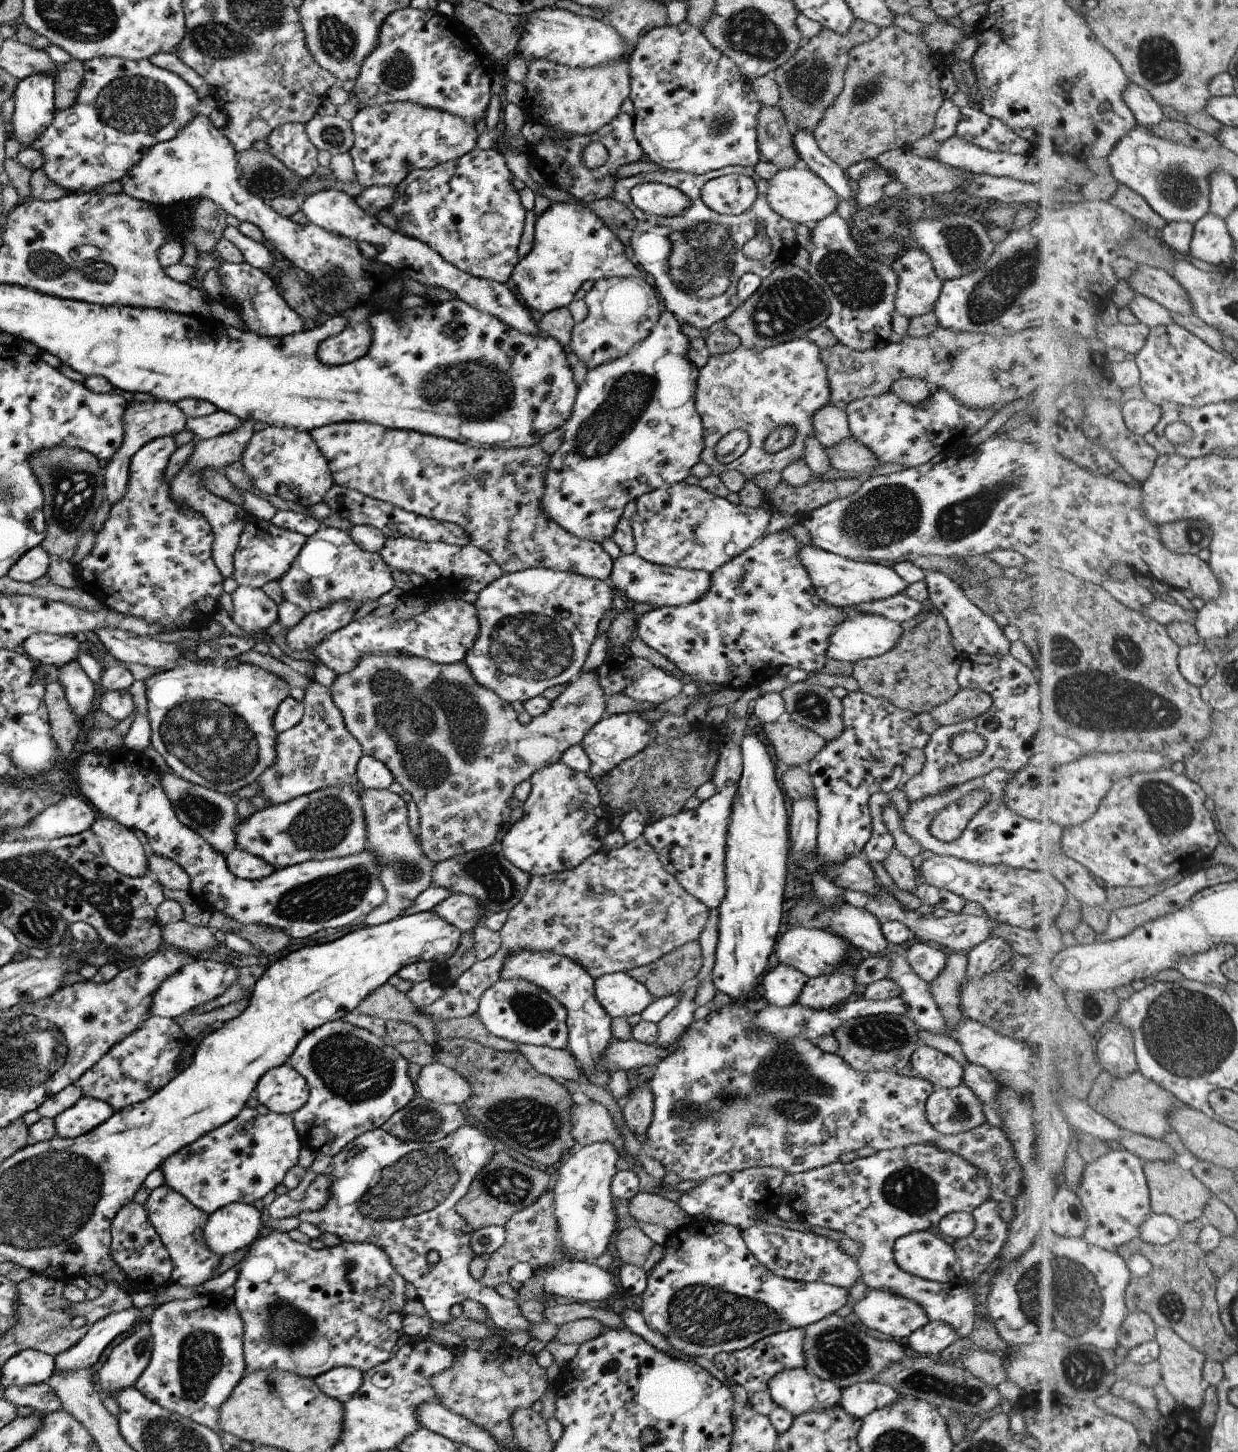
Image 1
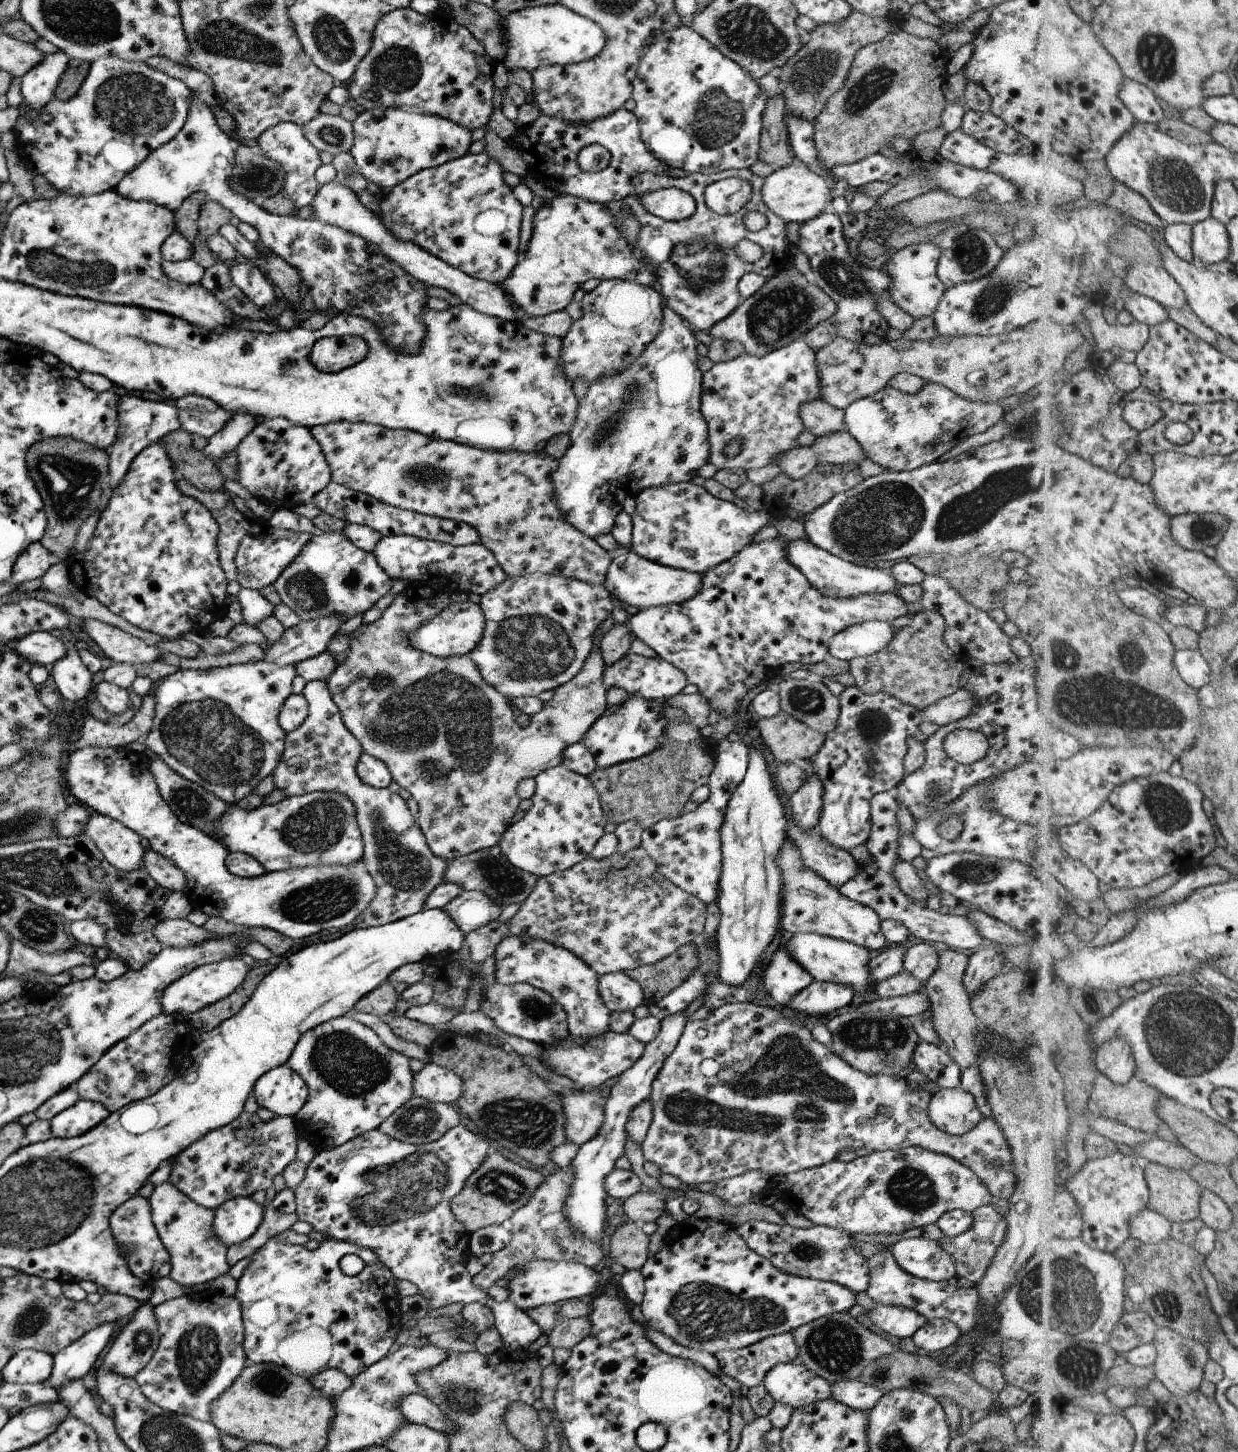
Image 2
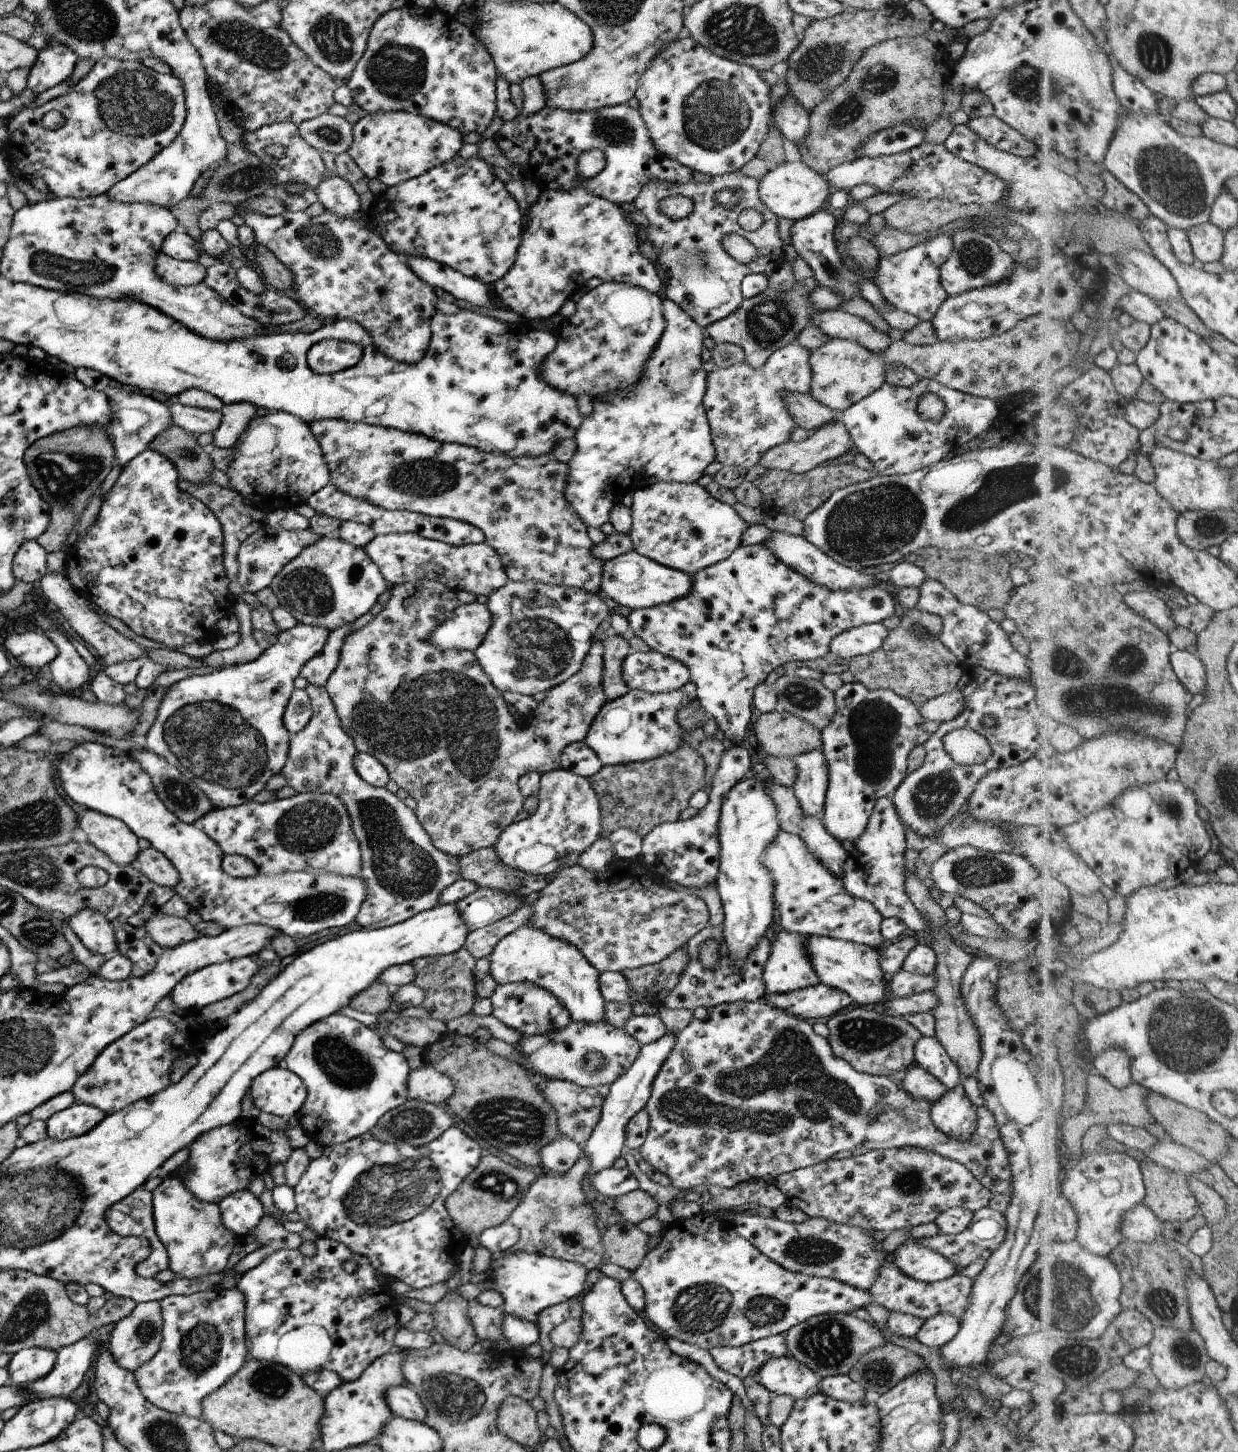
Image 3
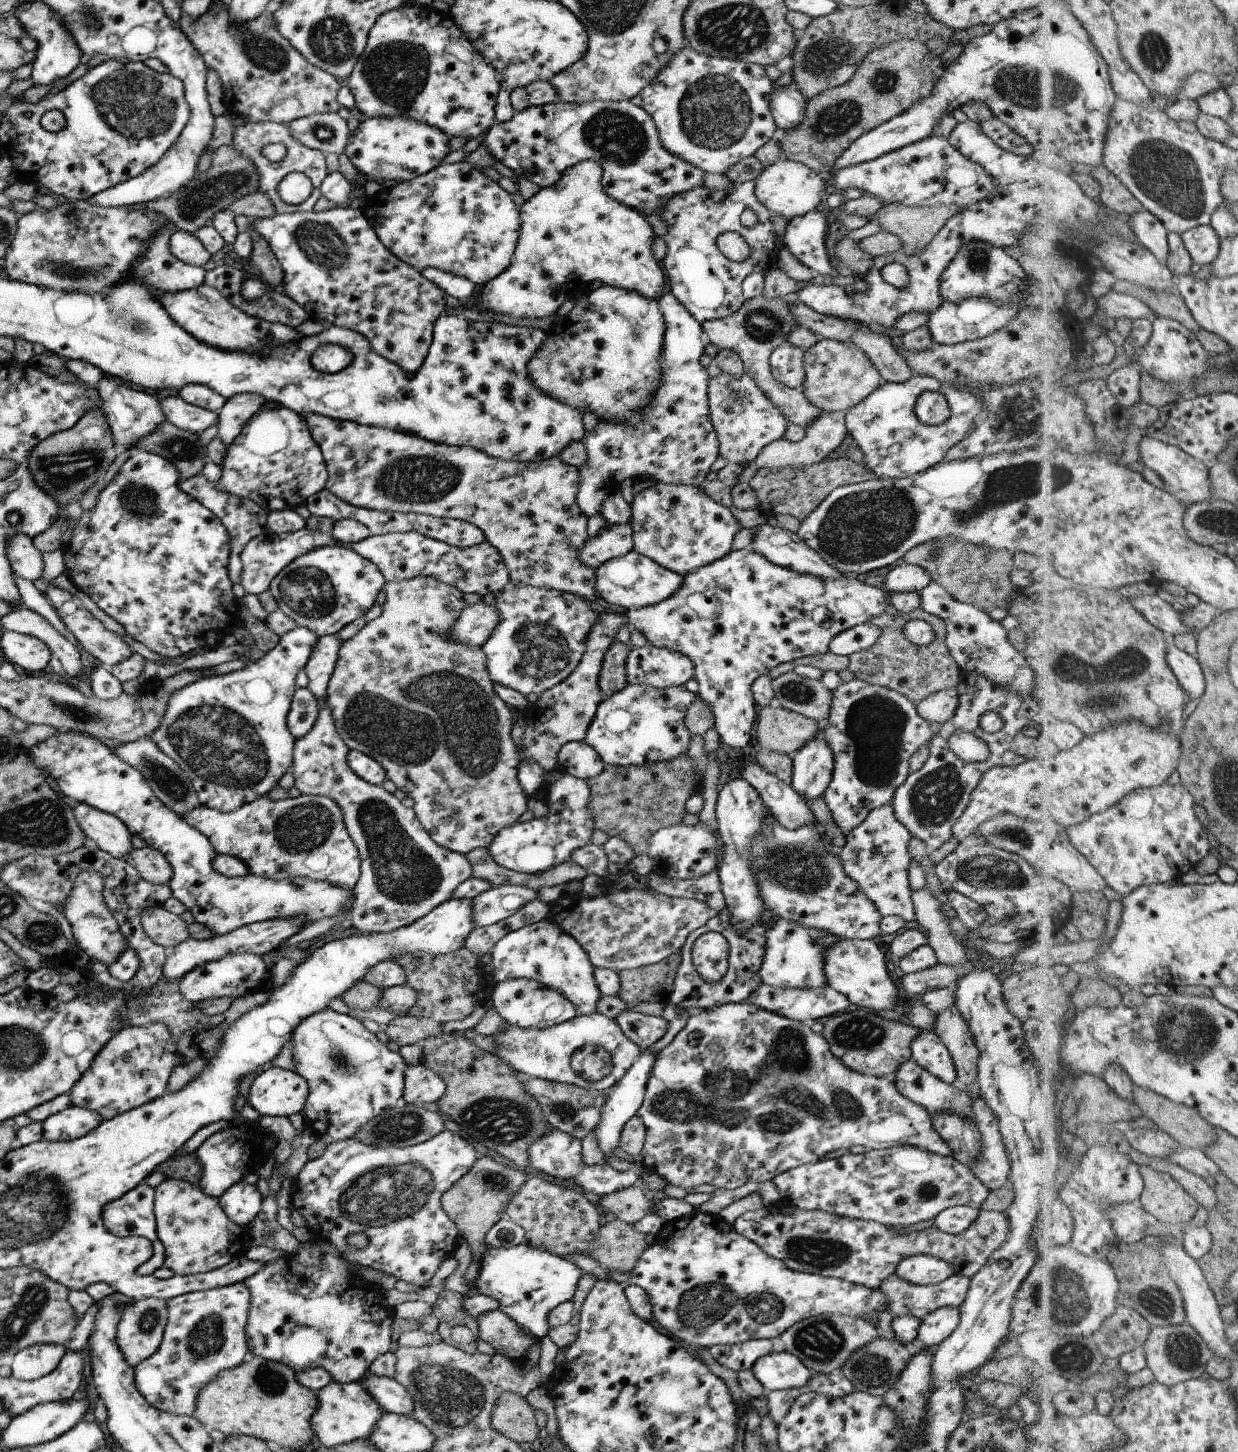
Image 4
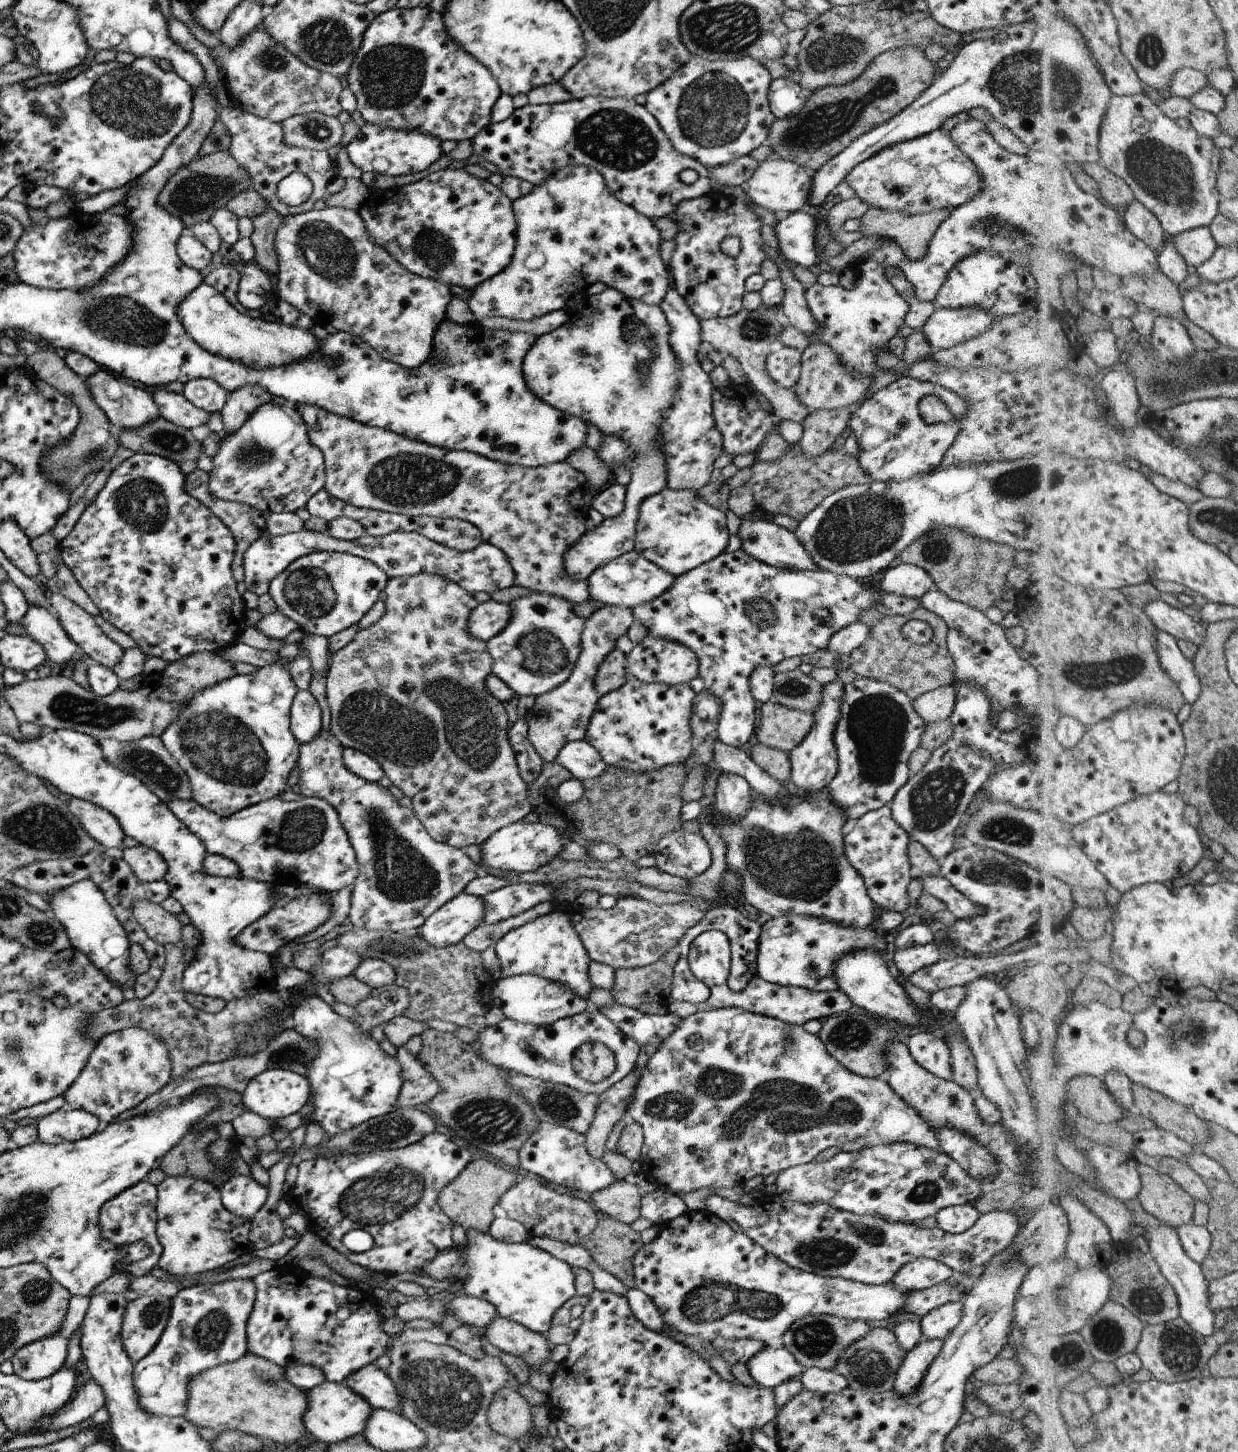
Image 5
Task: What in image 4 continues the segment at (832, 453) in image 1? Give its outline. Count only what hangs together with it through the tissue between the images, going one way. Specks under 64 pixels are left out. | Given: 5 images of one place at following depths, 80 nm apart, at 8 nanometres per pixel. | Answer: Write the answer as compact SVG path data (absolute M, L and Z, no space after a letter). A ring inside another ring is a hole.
M822 412L811 420L809 424L804 428L804 436L795 443L789 443L785 438L779 438L779 440L773 440L769 442L767 446L763 446L759 450L759 454L755 456L753 464L757 468L792 468L802 469L805 466L813 466L821 462L826 456L838 447L842 440L847 436L843 416L845 413L841 412Z

